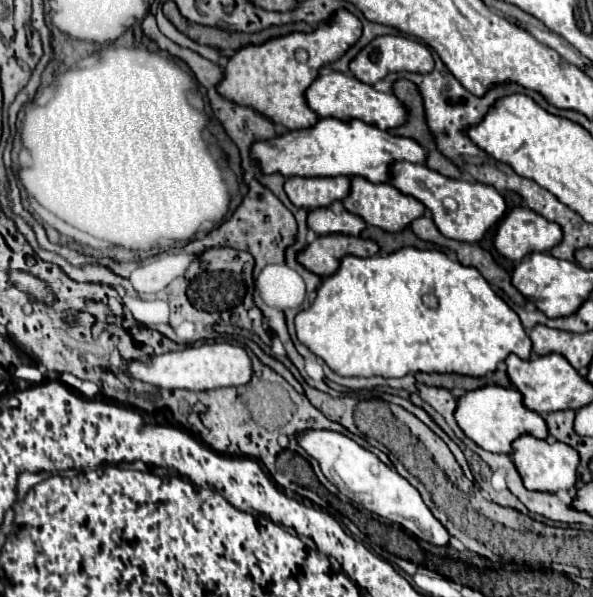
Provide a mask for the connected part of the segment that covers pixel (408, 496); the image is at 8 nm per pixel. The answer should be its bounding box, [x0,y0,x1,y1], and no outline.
[294,428,452,546]

